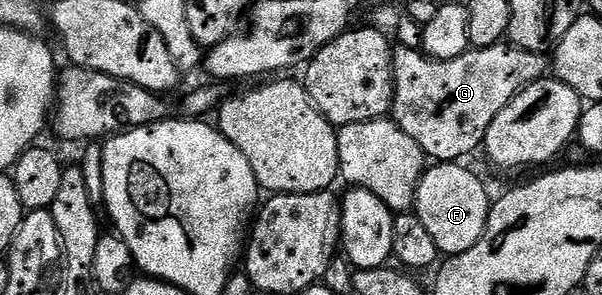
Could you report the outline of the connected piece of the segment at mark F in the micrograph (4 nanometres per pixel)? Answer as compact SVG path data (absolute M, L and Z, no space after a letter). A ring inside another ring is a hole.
M458 161L453 163L435 162L433 165L427 166L413 205L413 210L420 217L420 221L424 221L424 229L428 229L428 233L436 241L439 252L446 257L464 253L468 249L472 249L472 245L481 241L492 206L492 195L486 192L485 185L468 168L462 166L466 165Z

